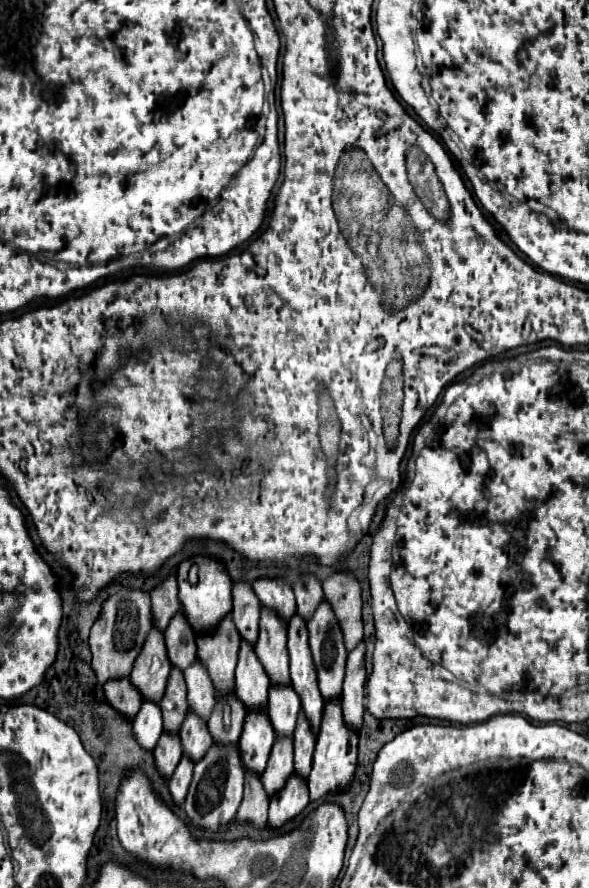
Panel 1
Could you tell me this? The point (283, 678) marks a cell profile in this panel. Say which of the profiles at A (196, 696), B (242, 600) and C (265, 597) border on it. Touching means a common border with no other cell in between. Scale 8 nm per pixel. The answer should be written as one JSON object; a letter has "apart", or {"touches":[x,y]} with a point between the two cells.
{"A":"apart","B":{"touches":[258,626]},"C":{"touches":[275,614]}}

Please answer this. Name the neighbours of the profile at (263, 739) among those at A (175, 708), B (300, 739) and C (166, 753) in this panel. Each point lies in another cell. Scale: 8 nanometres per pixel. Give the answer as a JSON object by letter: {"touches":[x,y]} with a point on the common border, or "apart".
{"A":"apart","B":"apart","C":"apart"}

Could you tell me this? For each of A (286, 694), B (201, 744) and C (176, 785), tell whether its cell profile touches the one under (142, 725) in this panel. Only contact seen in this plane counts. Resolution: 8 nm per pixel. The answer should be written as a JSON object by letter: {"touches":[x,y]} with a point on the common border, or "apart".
{"A":"apart","B":"apart","C":"apart"}

